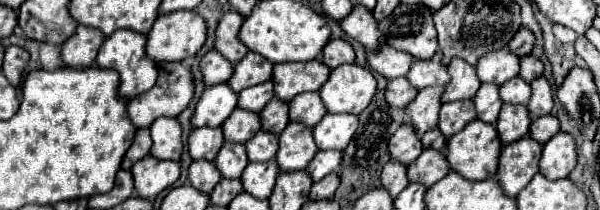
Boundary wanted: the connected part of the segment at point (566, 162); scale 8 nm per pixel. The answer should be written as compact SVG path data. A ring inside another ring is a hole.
M567 132L555 134L549 142L543 144L543 156L539 162L539 172L549 180L567 178L577 164L577 146L575 138Z

